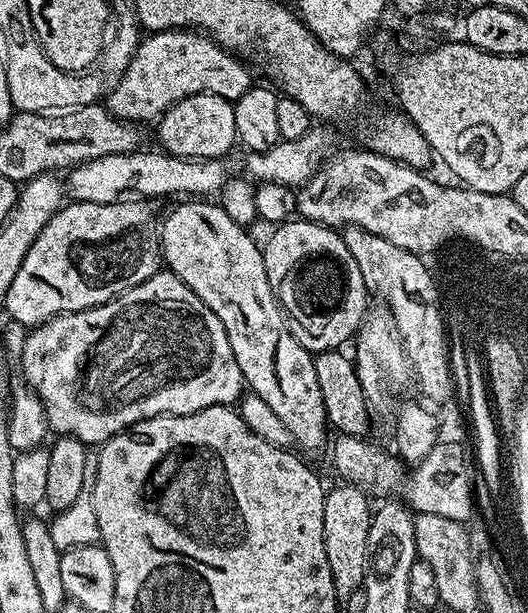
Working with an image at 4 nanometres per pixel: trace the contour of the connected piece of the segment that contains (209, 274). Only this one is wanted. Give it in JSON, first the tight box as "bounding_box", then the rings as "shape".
{"bounding_box":[157,200,329,451],"shape":[[[183,200],[163,218],[163,231],[157,237],[161,247],[161,258],[166,269],[176,274],[202,302],[210,308],[213,316],[221,320],[225,336],[229,336],[229,348],[237,356],[237,364],[243,373],[244,383],[250,393],[261,396],[277,420],[285,424],[288,439],[300,451],[319,450],[327,442],[329,423],[325,410],[325,400],[321,398],[321,384],[317,384],[317,368],[312,351],[306,350],[287,327],[287,319],[279,301],[269,288],[269,276],[265,276],[265,264],[260,243],[247,235],[248,231],[239,226],[223,210],[222,205],[211,200]]]}

